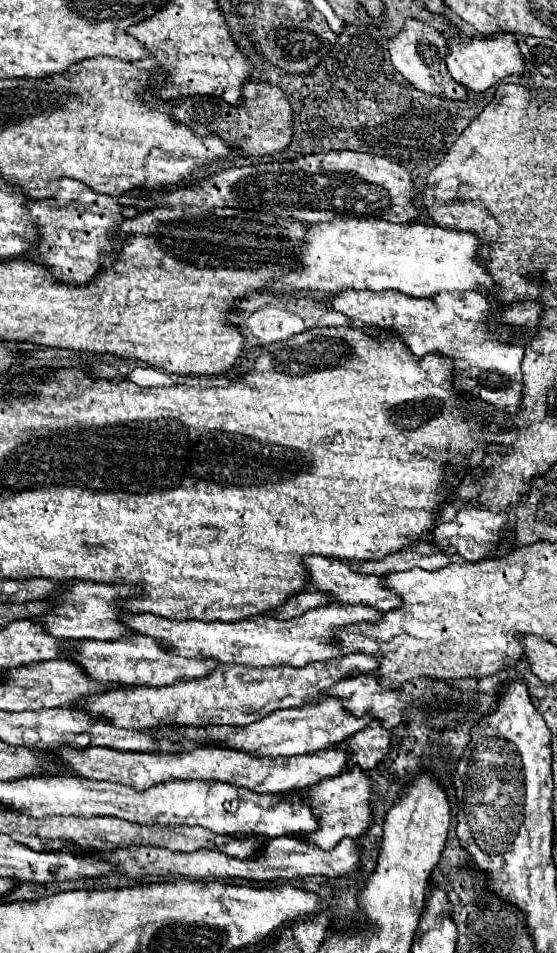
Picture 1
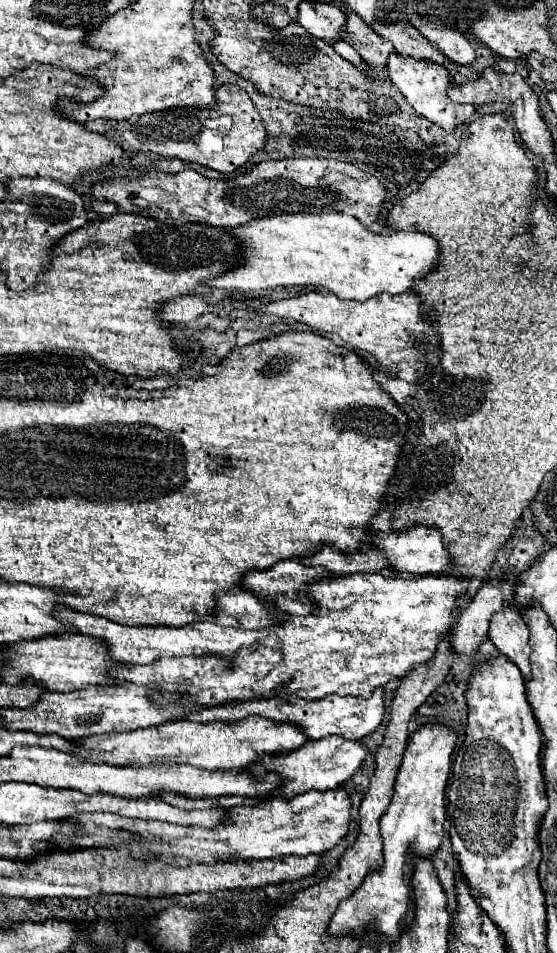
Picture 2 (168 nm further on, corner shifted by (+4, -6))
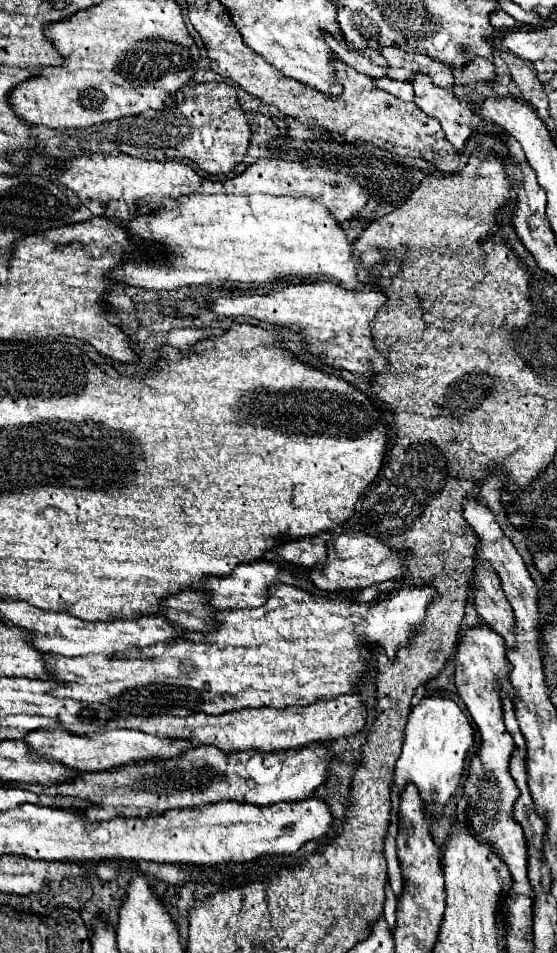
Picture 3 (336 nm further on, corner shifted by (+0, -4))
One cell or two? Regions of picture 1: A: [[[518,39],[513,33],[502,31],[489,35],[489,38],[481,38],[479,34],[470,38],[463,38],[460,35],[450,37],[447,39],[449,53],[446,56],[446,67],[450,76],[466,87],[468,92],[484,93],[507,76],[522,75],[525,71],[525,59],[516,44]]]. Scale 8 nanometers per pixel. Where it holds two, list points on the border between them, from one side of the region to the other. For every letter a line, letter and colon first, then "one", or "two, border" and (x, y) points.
A: one

